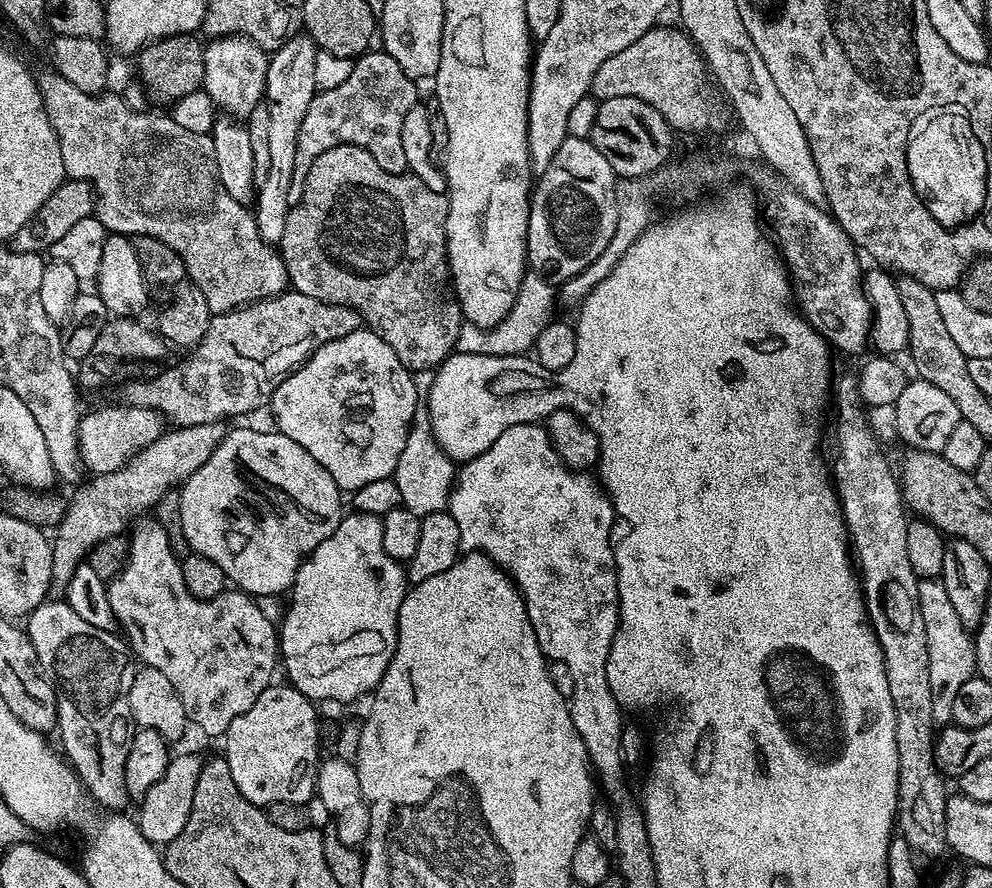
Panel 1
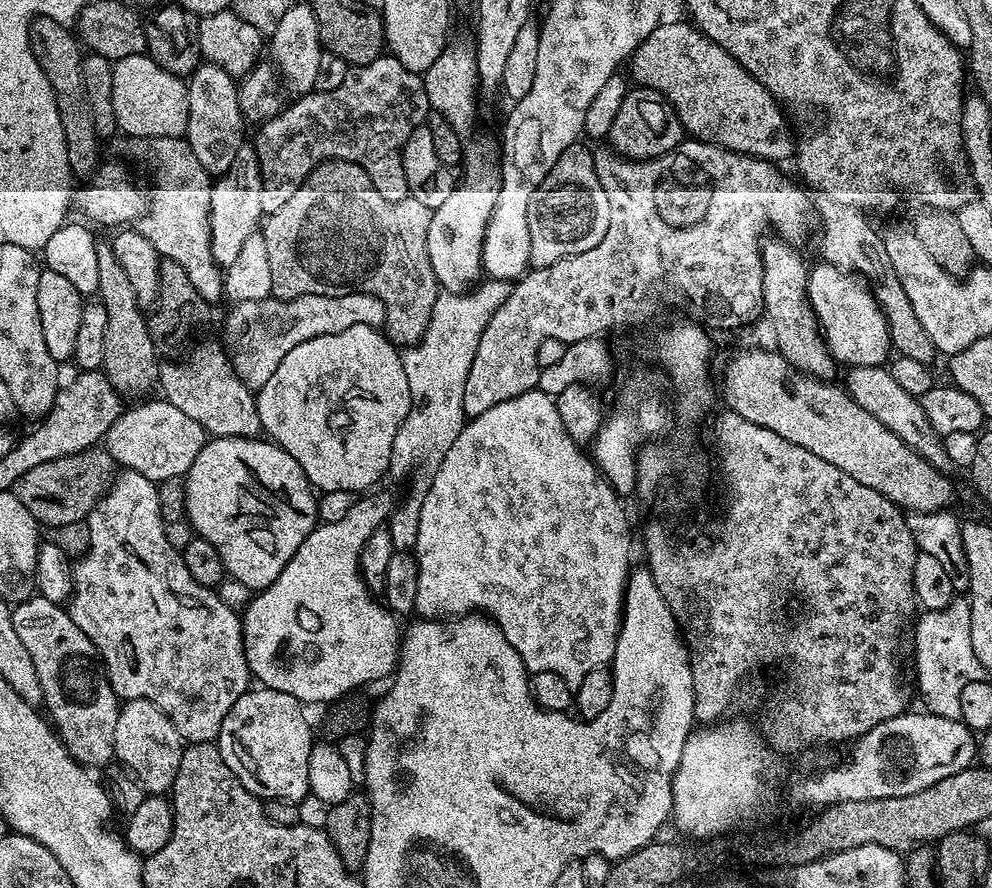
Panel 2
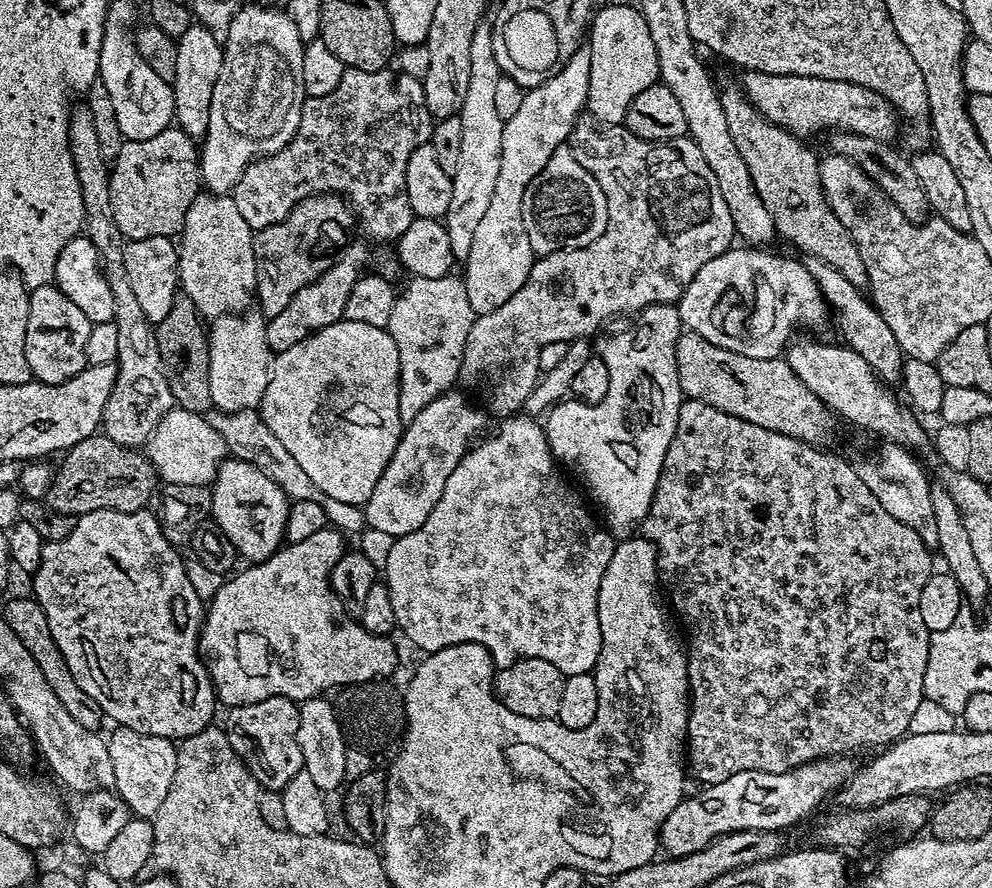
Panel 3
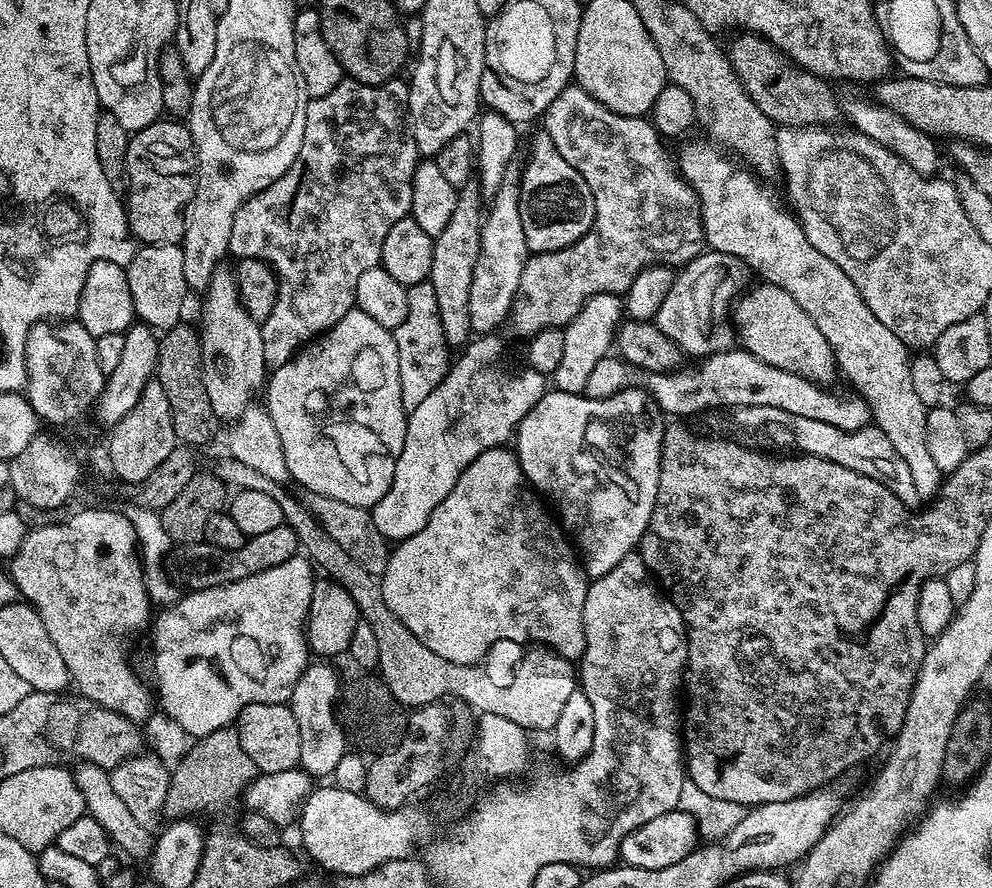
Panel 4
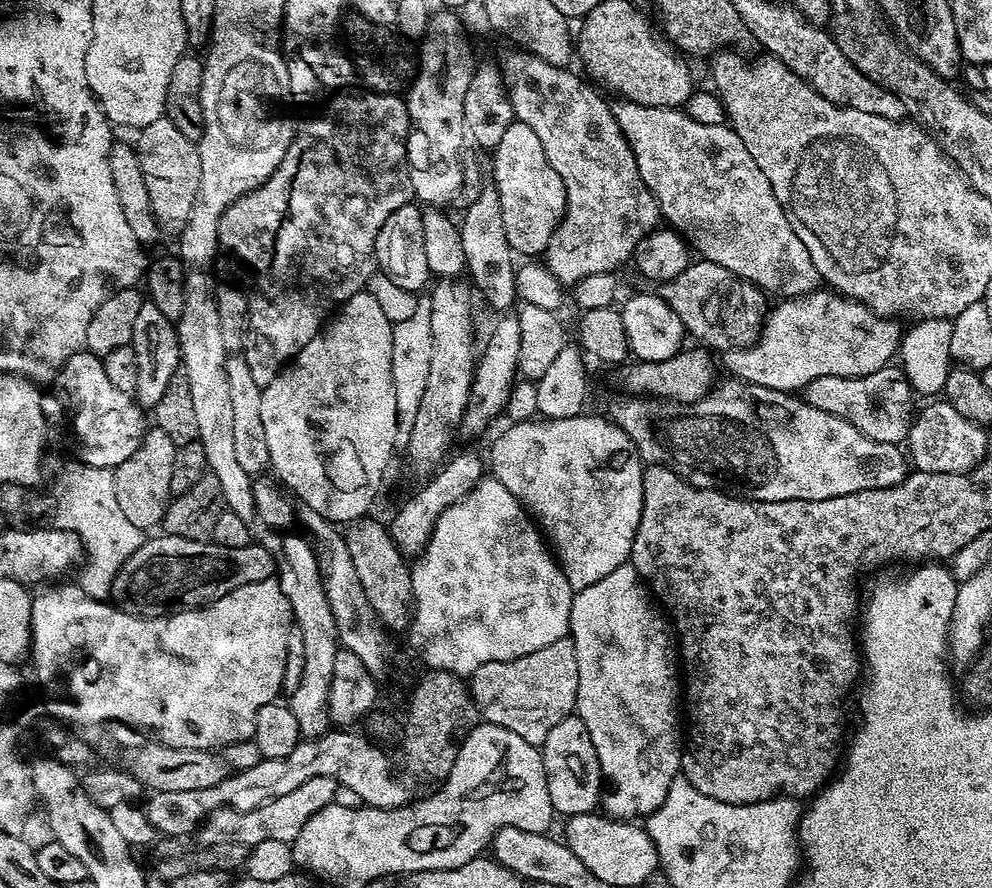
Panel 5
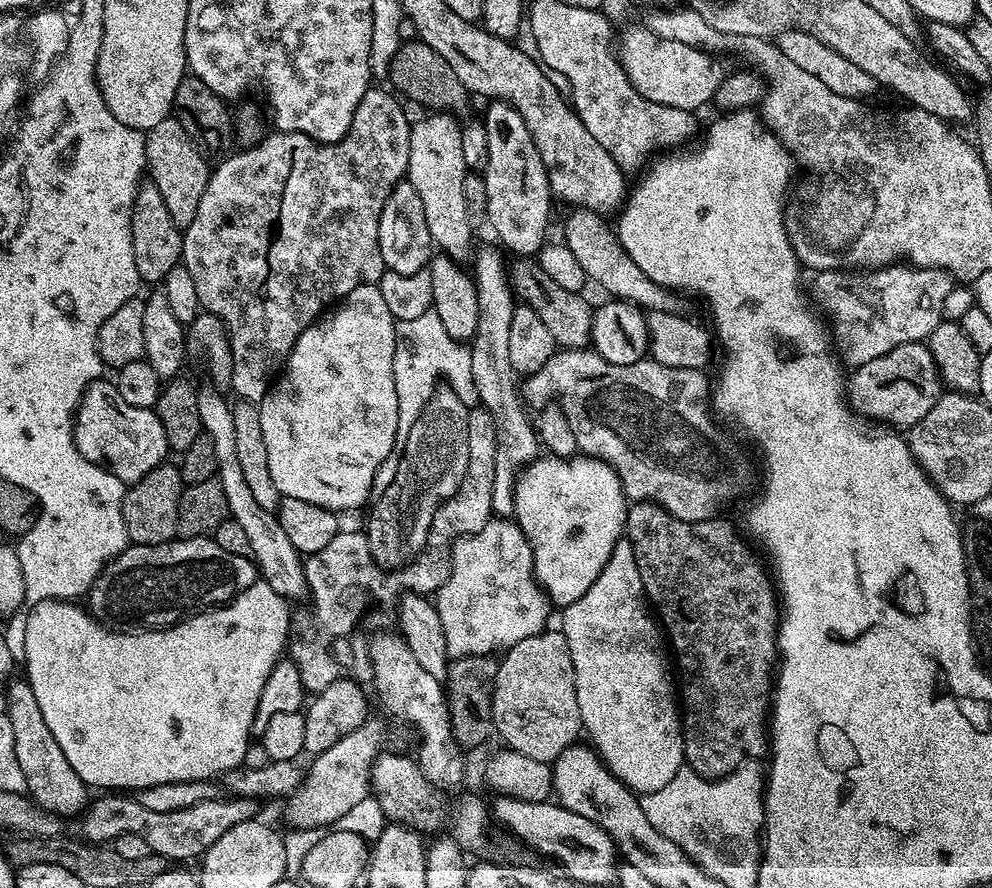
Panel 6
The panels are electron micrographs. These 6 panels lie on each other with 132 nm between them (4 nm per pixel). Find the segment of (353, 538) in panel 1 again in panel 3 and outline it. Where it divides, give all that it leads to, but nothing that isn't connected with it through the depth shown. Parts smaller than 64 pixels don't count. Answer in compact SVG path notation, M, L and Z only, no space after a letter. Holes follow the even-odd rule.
M456 391L443 392L426 410L418 413L418 418L407 421L386 470L382 470L382 478L378 478L378 486L374 486L374 494L362 505L369 529L385 532L388 538L405 536L418 530L418 526L430 518L430 510L438 506L446 478L454 474L454 466L462 462L470 442L485 431L485 413L468 404L469 397L463 391ZM329 526L318 530L318 534L310 534L310 538L302 538L302 542L297 544L285 543L270 558L249 563L244 566L248 568L242 569L243 567L241 567L235 574L229 575L225 579L224 585L214 594L212 600L207 601L204 623L200 626L199 649L204 663L208 665L208 673L212 679L212 684L216 687L216 698L221 705L228 708L237 708L239 704L262 702L266 698L274 698L275 696L303 702L323 697L328 694L328 691L331 693L333 690L339 690L345 684L357 684L367 680L382 680L391 677L391 672L396 668L396 648L391 644L390 641L392 640L388 636L379 636L378 634L367 632L362 624L355 619L352 619L353 621L336 620L340 616L342 605L336 593L332 591L330 581L338 558L342 558L346 551L344 540L346 540L345 533L337 532L335 528Z

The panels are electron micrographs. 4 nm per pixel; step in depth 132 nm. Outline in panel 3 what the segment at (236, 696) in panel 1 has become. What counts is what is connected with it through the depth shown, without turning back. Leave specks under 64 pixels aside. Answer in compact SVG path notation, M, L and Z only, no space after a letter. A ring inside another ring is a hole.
M103 508L102 510L94 510L85 516L75 517L73 524L76 525L69 530L68 536L62 537L61 540L49 539L43 545L40 565L36 572L30 576L30 581L32 581L31 595L42 606L42 614L46 614L50 634L54 638L70 674L74 674L78 678L84 678L84 675L88 675L92 679L80 680L82 690L86 690L86 694L90 694L90 698L94 698L94 702L98 702L103 715L107 719L109 716L113 720L111 722L113 725L139 732L149 732L173 742L181 742L190 734L198 734L198 730L207 728L213 723L212 715L215 714L216 708L218 709L216 687L212 684L208 665L204 663L199 649L200 626L204 623L206 604L194 592L184 570L185 561L182 556L176 553L179 551L162 534L157 513L152 510L119 512Z

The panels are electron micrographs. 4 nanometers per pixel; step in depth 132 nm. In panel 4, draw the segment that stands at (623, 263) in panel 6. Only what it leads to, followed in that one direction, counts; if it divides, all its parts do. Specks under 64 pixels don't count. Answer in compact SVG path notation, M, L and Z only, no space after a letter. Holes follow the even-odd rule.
M756 282L743 296L744 293L730 309L730 324L739 347L762 362L770 362L770 366L778 366L778 370L790 370L790 374L800 374L815 384L835 385L838 369L830 342L826 342L822 330L814 326L814 318L810 318L786 290Z

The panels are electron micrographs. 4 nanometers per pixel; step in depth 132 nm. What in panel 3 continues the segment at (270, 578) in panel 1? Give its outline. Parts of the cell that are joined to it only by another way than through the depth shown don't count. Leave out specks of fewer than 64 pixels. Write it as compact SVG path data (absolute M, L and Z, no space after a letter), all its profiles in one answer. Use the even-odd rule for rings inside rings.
M228 458L217 470L212 489L211 519L230 538L245 561L259 562L270 558L285 543L284 531L288 521L290 501L257 464L249 460Z

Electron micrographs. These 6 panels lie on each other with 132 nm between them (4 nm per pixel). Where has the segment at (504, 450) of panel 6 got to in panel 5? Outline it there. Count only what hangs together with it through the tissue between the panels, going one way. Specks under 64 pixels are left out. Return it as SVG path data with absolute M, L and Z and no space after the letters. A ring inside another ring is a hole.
M486 186L482 194L478 194L478 202L463 209L458 223L462 234L462 250L466 253L464 267L467 275L472 275L471 283L475 291L484 295L484 300L492 308L508 310L512 303L517 303L516 269L512 264L514 253L506 238L506 230L502 226L502 208L498 202L498 190L495 186ZM476 283L476 284L475 284ZM480 291L480 292L479 292Z

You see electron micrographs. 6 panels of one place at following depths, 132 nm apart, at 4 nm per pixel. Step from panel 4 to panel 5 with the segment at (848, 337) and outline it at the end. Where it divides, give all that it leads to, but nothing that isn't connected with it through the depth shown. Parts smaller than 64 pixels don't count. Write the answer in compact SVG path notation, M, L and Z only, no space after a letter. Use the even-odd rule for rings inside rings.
M616 102L611 107L614 118L618 122L618 126L630 146L630 150L634 154L634 162L636 163L640 180L644 183L645 188L648 189L648 193L659 204L661 217L675 231L687 237L691 247L695 251L697 248L700 251L697 253L703 259L714 262L718 266L726 266L726 270L730 270L735 276L748 280L761 290L767 290L769 293L771 293L770 291L777 292L777 297L780 298L805 296L808 292L817 291L821 287L822 281L818 270L814 266L814 262L810 262L810 250L806 250L806 246L802 246L802 238L798 238L798 234L794 234L794 226L790 226L790 222L786 222L786 214L782 210L782 206L778 206L778 198L774 198L774 186L770 186L770 181L766 178L766 174L762 174L758 162L754 162L754 158L750 158L750 150L746 150L745 144L742 143L742 138L738 138L738 134L731 126L727 123L719 124L718 126L706 126L706 122L694 122L694 118L690 118L687 112L680 108L651 108L650 106L642 106L631 102Z

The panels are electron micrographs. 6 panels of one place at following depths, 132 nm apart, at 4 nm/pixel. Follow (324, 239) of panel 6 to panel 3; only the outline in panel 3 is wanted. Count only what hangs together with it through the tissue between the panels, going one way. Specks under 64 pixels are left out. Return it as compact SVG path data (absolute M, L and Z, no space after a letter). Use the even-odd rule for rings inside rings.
M345 68L342 74L342 82L338 82L338 86L334 86L334 90L330 90L330 94L310 96L305 99L304 105L302 106L302 118L298 122L298 130L287 146L274 154L263 156L261 160L250 162L250 166L246 166L246 170L242 170L242 178L238 178L238 182L232 187L230 193L234 206L238 206L238 214L242 214L242 218L246 220L246 226L250 226L253 230L259 230L266 226L274 226L278 222L282 222L282 218L286 218L286 216L290 214L290 210L293 206L306 198L335 194L344 197L344 199L348 201L349 205L354 209L354 216L358 221L358 228L360 224L361 230L364 231L370 239L395 242L399 240L401 234L408 229L410 222L414 218L412 207L410 206L410 198L406 194L406 162L410 162L410 154L419 144L426 144L431 141L433 123L434 117L428 113L426 98L424 97L424 86L420 78L411 77L410 74L399 70L367 72L366 70L358 70L357 68ZM355 242L349 243L335 257L334 262L329 263L327 270L317 280L310 282L310 286L298 290L298 294L294 294L294 298L290 298L290 306L286 306L286 310L282 310L282 314L271 317L265 323L266 342L272 347L273 353L290 350L290 346L294 346L294 342L302 342L309 334L317 332L318 329L344 319L346 298L350 298L350 290L354 290L354 286L365 271L364 259L367 256L368 252L362 245L355 244Z

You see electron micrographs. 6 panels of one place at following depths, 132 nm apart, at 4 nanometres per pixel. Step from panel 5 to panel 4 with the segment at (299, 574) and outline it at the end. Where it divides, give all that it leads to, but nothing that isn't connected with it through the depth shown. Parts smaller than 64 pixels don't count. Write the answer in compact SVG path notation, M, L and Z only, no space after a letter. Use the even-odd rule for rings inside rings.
M328 662L309 663L308 669L298 678L292 691L290 707L294 722L298 722L298 738L302 738L299 767L313 778L331 777L338 762L346 753L346 737L338 719L338 697L342 680Z

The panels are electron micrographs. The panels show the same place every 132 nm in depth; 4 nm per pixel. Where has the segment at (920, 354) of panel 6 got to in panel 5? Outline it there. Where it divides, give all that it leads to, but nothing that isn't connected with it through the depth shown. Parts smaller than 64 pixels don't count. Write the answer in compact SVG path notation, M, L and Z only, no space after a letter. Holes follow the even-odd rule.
M899 366L874 370L874 374L866 374L858 378L838 378L837 376L814 378L814 382L810 382L802 389L802 399L810 406L818 406L818 410L826 410L826 414L834 414L838 418L850 422L850 426L854 426L862 434L866 434L866 438L874 438L874 442L903 445L908 439L909 430L912 429L914 393L904 369Z

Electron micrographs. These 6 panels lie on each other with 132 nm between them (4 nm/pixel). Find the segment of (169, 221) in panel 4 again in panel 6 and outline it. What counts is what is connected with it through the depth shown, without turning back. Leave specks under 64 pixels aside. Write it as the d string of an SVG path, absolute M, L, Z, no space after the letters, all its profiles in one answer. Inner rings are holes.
M169 118L158 122L145 135L146 146L146 172L150 182L162 194L166 202L166 210L170 210L170 218L181 230L188 228L190 222L194 222L194 214L198 214L198 202L202 198L202 190L206 190L206 182L210 171L209 161L205 153L197 148L195 142L182 130L182 122L175 118ZM205 160L205 161L204 161Z

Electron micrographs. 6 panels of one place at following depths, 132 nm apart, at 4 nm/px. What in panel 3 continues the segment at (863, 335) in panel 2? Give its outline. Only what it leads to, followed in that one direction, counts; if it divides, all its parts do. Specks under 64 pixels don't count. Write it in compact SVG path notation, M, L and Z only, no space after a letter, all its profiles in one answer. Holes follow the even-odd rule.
M733 246L718 258L706 262L698 274L684 287L679 298L681 325L687 331L722 346L722 350L734 350L734 354L746 354L746 358L777 359L793 339L795 328L820 328L829 323L830 309L818 282L810 274L807 263L771 256L768 250L755 246Z

